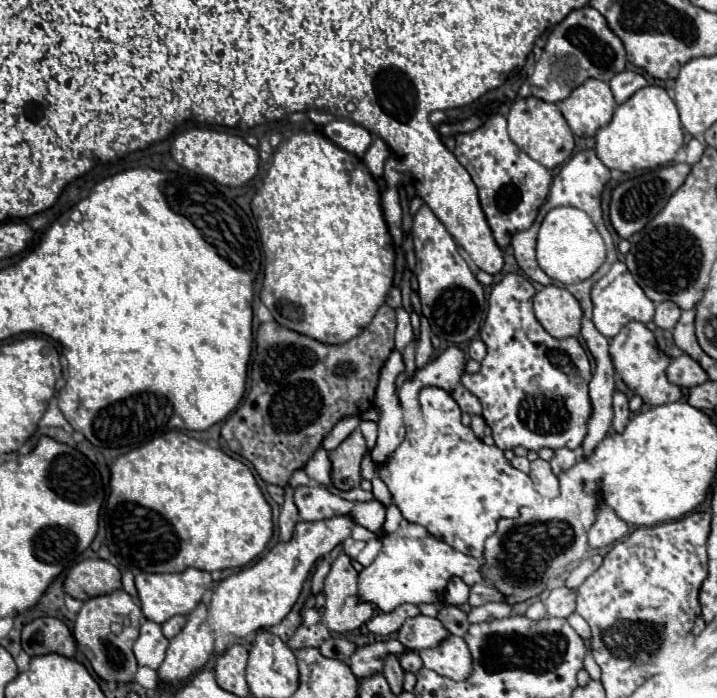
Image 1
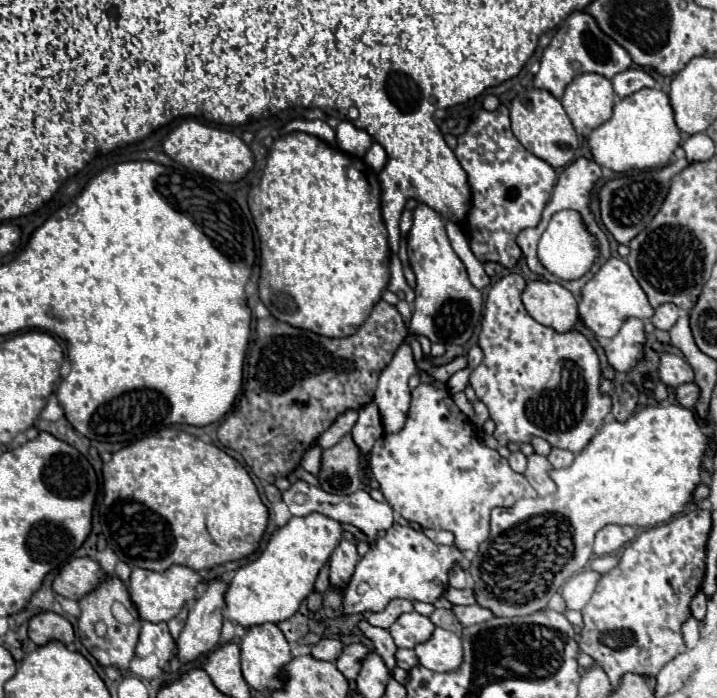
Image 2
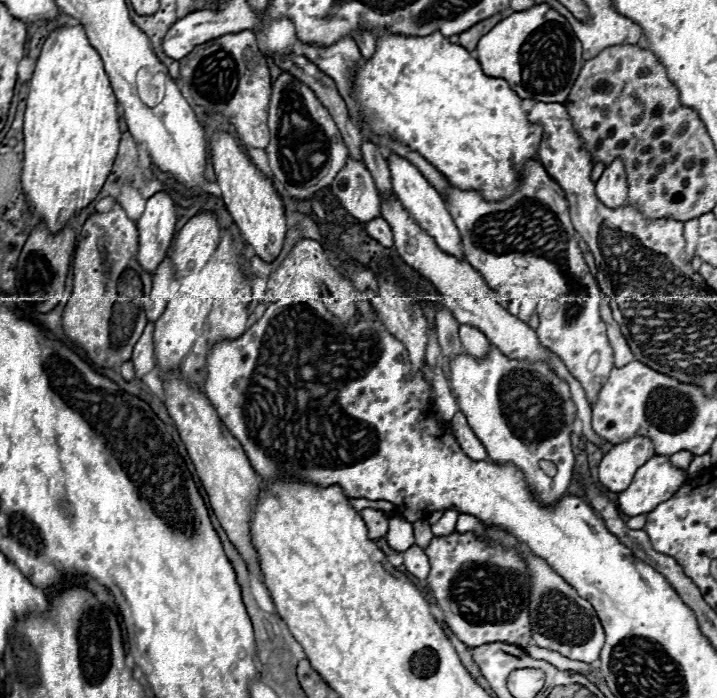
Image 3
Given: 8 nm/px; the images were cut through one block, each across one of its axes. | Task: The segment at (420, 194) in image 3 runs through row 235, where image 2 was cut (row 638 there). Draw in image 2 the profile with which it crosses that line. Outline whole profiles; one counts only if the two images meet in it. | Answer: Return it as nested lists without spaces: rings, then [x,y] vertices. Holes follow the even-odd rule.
[[[434,628],[432,636],[414,648],[422,666],[434,672],[450,672],[462,664],[462,644],[456,632]]]

